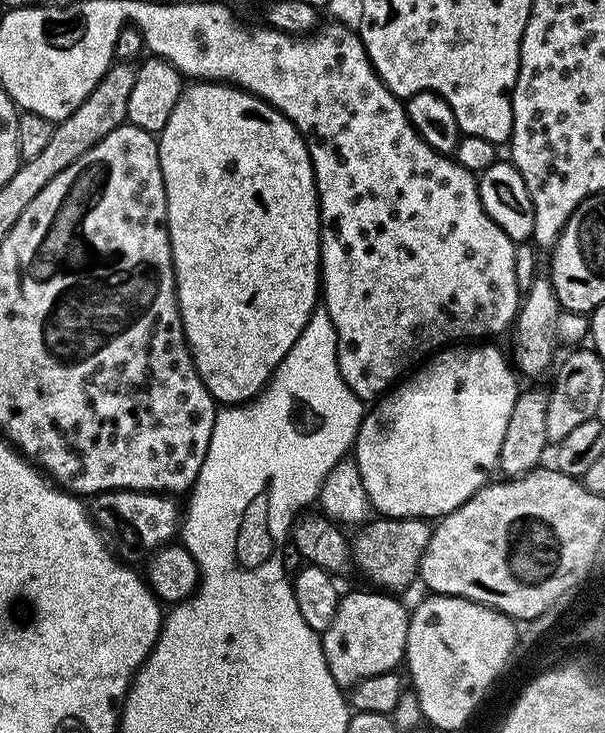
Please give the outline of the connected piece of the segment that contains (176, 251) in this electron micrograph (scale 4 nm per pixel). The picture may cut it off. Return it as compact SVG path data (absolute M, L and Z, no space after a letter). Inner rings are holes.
M192 82L181 92L166 126L158 134L160 169L166 190L168 237L172 251L172 269L176 275L176 305L180 308L180 321L196 372L206 390L224 406L246 404L253 400L271 380L276 367L286 358L290 346L298 342L298 334L318 308L320 283L320 203L316 197L316 179L310 154L300 131L274 106L262 98L231 84L219 82Z

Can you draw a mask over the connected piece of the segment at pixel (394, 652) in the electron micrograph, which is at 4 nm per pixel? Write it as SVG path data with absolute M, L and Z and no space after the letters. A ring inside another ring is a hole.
M380 590L352 592L341 595L338 614L322 634L326 666L334 674L334 682L348 690L359 680L378 674L396 672L405 663L408 651L409 609L399 604L397 597Z

